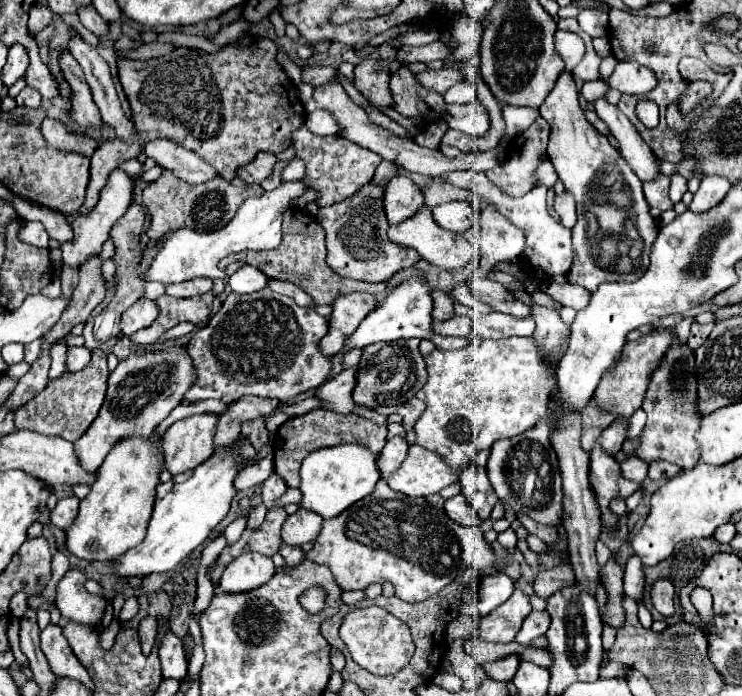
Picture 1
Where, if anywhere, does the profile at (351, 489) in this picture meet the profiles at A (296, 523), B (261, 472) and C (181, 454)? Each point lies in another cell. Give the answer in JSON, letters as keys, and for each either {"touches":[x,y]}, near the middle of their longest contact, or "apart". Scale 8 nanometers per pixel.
{"A":{"touches":[312,512]},"B":"apart","C":"apart"}

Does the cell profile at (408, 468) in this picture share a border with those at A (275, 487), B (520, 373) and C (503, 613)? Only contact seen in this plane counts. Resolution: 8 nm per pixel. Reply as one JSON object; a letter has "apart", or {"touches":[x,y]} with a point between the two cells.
{"A":"apart","B":{"touches":[438,455]},"C":"apart"}

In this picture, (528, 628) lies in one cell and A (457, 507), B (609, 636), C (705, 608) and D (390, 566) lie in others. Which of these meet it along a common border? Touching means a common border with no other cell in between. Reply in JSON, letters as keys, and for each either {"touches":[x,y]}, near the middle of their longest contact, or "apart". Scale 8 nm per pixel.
{"A":"apart","B":"apart","C":"apart","D":"apart"}

